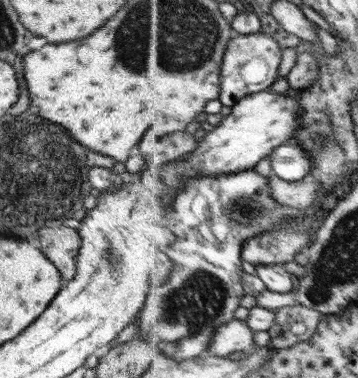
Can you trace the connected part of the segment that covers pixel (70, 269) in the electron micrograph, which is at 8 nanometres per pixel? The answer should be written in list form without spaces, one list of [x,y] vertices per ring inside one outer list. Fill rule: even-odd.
[[[65,226],[41,228],[38,231],[35,241],[39,241],[37,249],[41,249],[41,253],[45,253],[45,257],[47,257],[47,259],[49,259],[49,261],[51,261],[51,263],[57,268],[60,277],[71,280],[75,273],[75,258],[79,251],[79,244],[81,244],[81,239],[79,239],[76,229]]]

